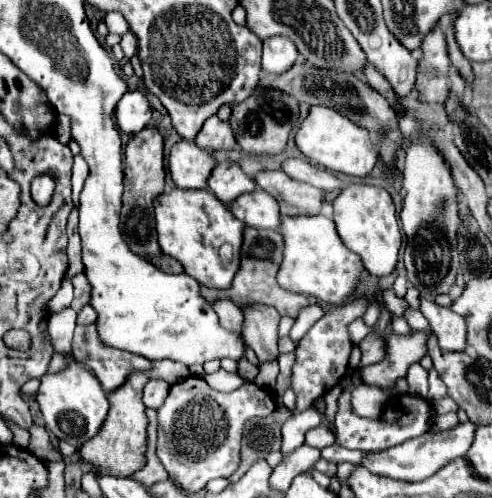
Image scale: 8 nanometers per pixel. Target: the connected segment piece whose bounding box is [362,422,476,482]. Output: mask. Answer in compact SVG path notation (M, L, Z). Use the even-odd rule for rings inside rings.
M464 422L452 430L422 434L420 438L406 440L404 444L386 448L382 452L366 454L362 460L362 466L378 476L388 476L388 478L406 480L406 482L420 482L420 480L432 476L436 470L440 470L440 466L444 466L446 462L460 458L460 456L466 456L466 452L472 446L472 440L474 440L474 430L476 430L476 426L472 422Z

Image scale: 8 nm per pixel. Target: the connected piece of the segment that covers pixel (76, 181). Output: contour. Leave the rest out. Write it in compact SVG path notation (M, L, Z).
M76 154L74 168L72 168L72 200L74 200L74 204L78 204L78 196L82 192L86 178L88 178L88 164L84 162L82 154Z

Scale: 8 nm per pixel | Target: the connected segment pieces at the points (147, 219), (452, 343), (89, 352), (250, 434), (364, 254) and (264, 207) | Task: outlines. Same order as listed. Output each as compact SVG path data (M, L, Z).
M146 126L126 146L126 162L124 162L124 202L120 214L120 232L130 250L142 258L158 258L162 254L156 238L154 224L154 208L152 200L164 192L164 156L162 156L164 140L156 128Z
M422 298L420 312L424 312L430 322L432 332L438 338L442 350L464 352L466 350L466 322L462 316L452 314L450 308L442 308L428 298Z
M94 324L78 326L74 330L72 352L80 364L84 364L96 374L96 378L100 380L106 392L116 390L126 380L126 376L132 374L134 370L150 368L150 360L146 360L144 356L120 352L110 346L104 346L98 340Z
M278 408L266 418L254 418L246 422L244 438L242 438L242 462L238 470L228 478L230 482L238 482L246 474L246 470L262 460L268 452L280 450L280 428L288 420L290 410Z
M350 184L334 200L334 224L344 246L362 258L362 264L368 270L368 274L380 278L394 272L402 236L400 236L392 198L384 188L366 186L366 184Z
M260 188L236 198L236 202L232 202L228 206L228 210L238 220L242 220L246 226L266 228L266 230L280 230L278 202L268 192L264 192Z

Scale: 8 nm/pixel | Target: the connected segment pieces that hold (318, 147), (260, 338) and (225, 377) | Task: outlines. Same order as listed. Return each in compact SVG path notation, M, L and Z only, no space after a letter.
M312 106L302 126L296 132L298 150L316 166L324 166L332 172L342 172L350 176L366 176L378 160L378 152L370 142L370 134L364 128L358 128L348 118L340 116L336 110L326 106Z
M250 306L244 312L244 330L246 344L256 352L260 364L272 362L280 356L278 352L278 322L280 314L270 306Z
M220 368L214 374L208 374L204 378L212 388L220 390L220 392L230 392L230 390L236 390L240 384L242 384L242 376L238 372L226 372Z

